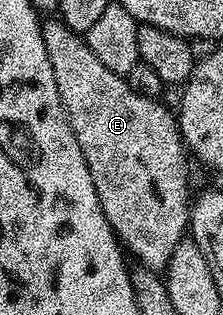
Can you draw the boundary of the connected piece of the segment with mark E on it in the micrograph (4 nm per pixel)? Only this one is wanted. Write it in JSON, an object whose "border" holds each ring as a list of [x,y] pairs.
{"border":[[[46,18],[42,20],[42,37],[44,38],[44,50],[48,50],[48,62],[52,62],[52,75],[56,78],[56,90],[60,90],[60,102],[64,102],[64,110],[68,114],[68,122],[72,126],[72,134],[76,134],[76,142],[80,142],[80,150],[84,154],[84,162],[88,162],[88,170],[92,174],[92,182],[96,186],[96,194],[100,198],[100,206],[104,210],[104,218],[108,218],[108,222],[112,226],[114,235],[118,237],[122,246],[130,253],[134,254],[135,258],[138,260],[137,263],[143,268],[151,268],[153,272],[162,274],[165,273],[168,262],[172,258],[172,250],[176,250],[176,246],[184,237],[187,235],[188,229],[190,227],[190,210],[192,207],[192,195],[190,196],[190,172],[186,169],[186,156],[188,160],[188,149],[182,138],[182,131],[178,129],[178,121],[176,119],[175,113],[173,111],[166,112],[166,108],[159,102],[155,97],[145,96],[144,94],[136,94],[136,90],[132,90],[132,86],[126,80],[124,76],[120,74],[112,74],[112,70],[108,70],[108,66],[104,66],[104,62],[100,62],[100,58],[96,58],[96,54],[92,54],[92,50],[86,45],[85,35],[79,34],[72,31],[61,18]]]}

